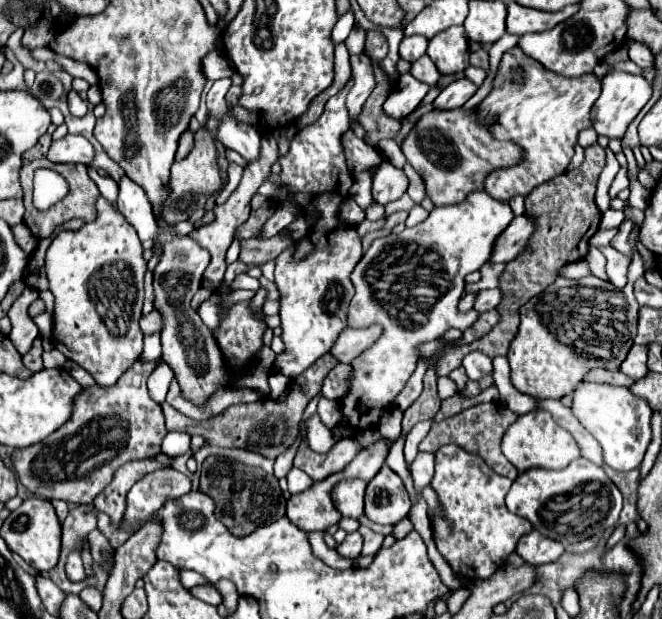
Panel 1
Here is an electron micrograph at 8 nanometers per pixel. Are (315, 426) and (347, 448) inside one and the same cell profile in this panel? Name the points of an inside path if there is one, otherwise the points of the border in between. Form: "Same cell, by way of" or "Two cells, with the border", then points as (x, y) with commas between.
Two cells, with the border (308, 441), (309, 446), (316, 453), (321, 454), (324, 454), (325, 452), (331, 450), (331, 448), (337, 442)

